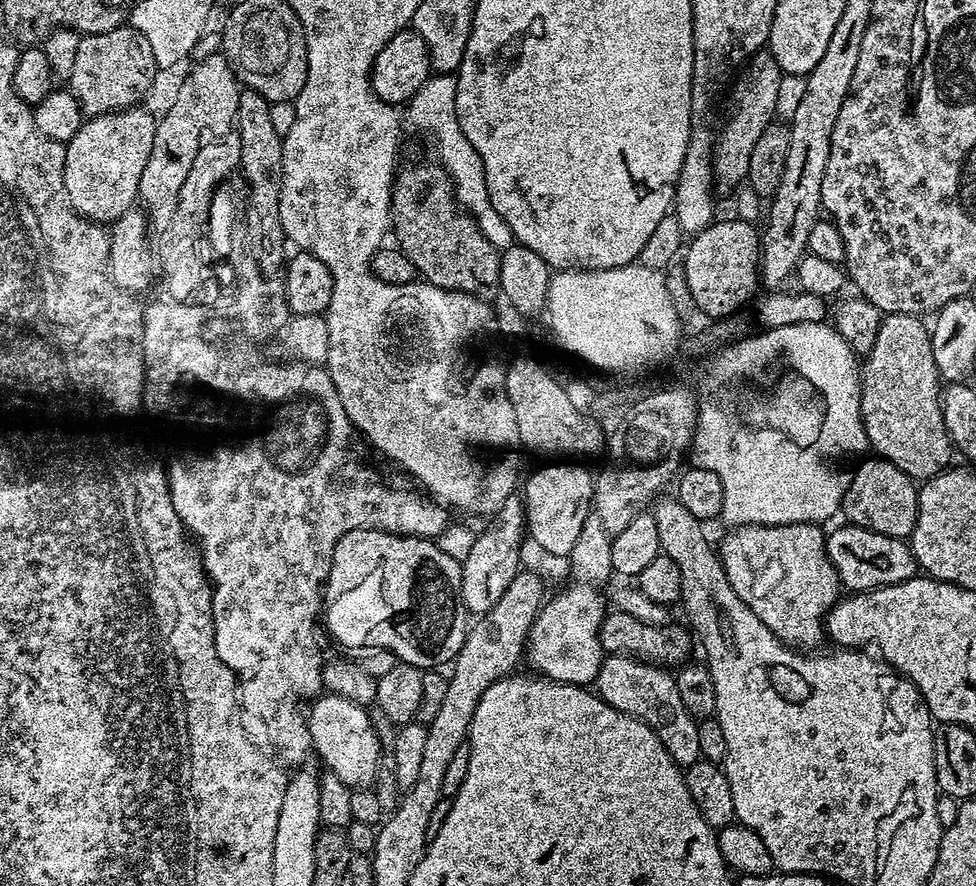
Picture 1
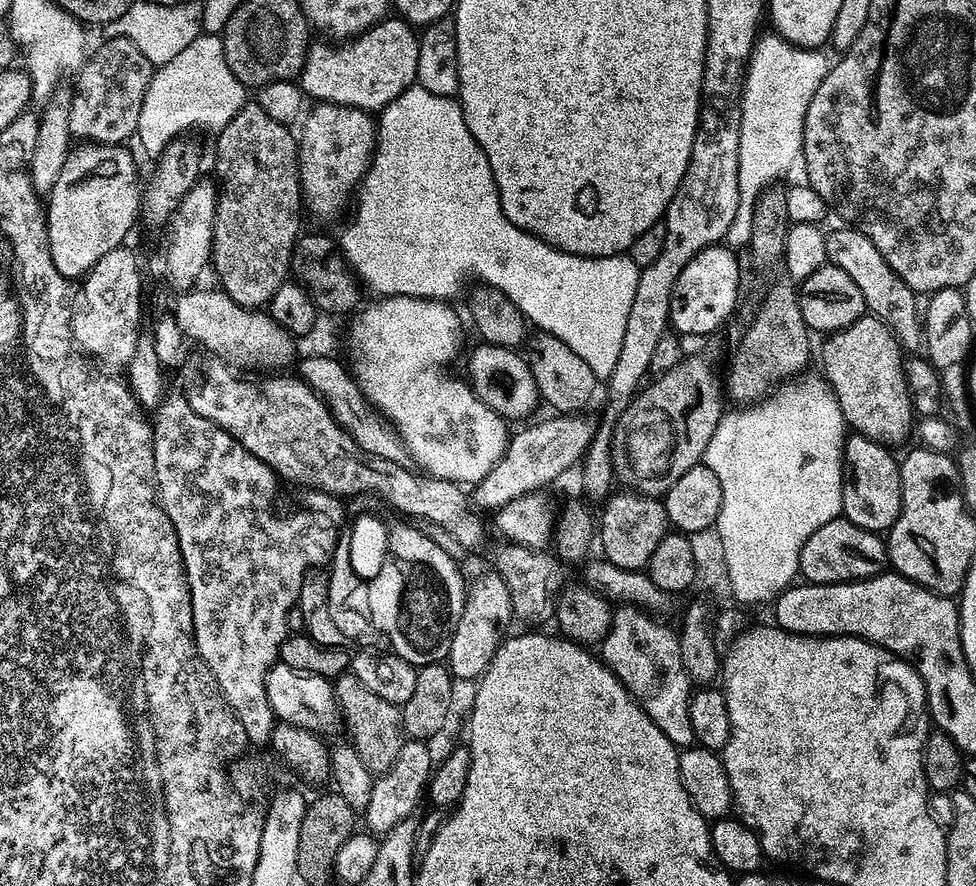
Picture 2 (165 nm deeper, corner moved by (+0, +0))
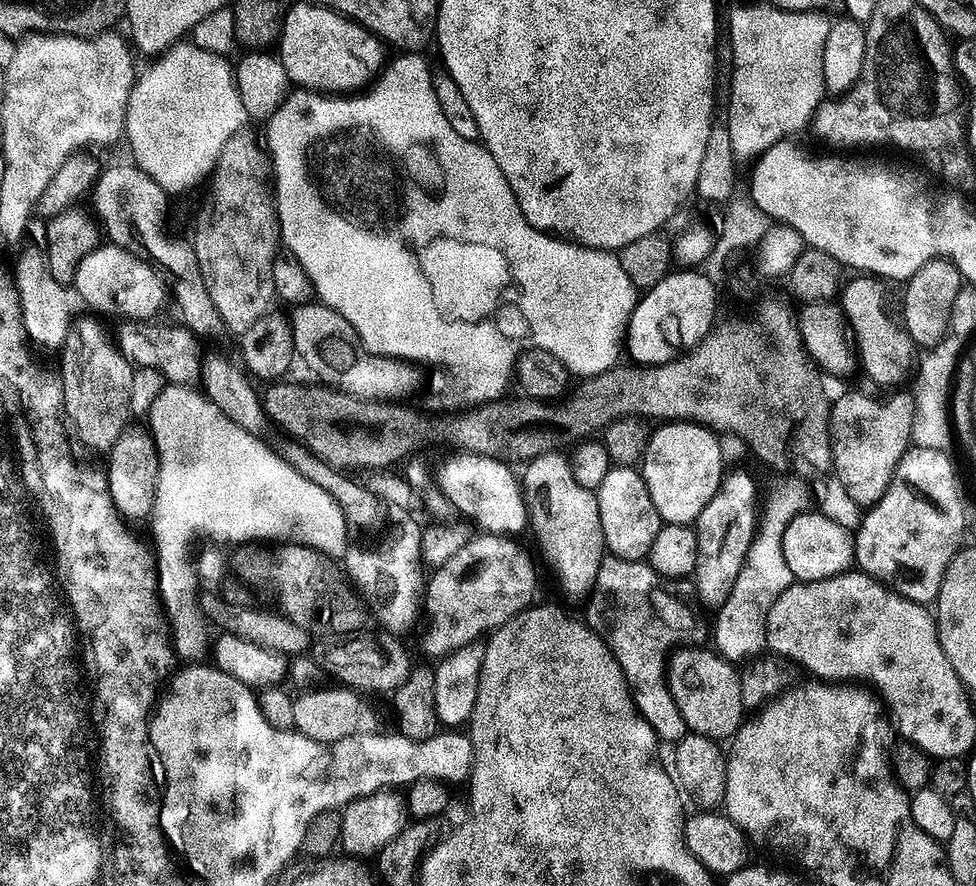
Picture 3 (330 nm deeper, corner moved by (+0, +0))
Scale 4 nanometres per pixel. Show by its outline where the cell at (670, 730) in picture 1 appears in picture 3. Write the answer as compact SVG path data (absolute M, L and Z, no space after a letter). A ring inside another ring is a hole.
M611 554L605 555L604 561L600 563L598 578L586 600L589 616L587 619L614 654L618 666L622 666L622 674L626 678L628 689L632 691L636 709L642 714L642 718L646 718L646 722L650 722L656 732L657 741L669 740L669 745L675 746L682 737L689 735L689 731L686 718L682 718L682 710L678 710L670 694L668 659L673 649L691 641L688 639L696 632L696 616L686 601L679 600L660 584L663 584L661 576L644 560L623 560Z

